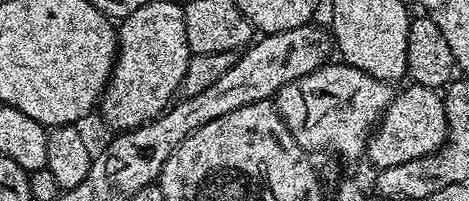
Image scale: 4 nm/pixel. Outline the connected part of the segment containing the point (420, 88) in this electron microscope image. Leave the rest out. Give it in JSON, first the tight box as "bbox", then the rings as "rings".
{"bbox":[365,83,447,169],"rings":[[[411,83],[403,92],[396,94],[391,104],[379,116],[370,139],[367,141],[365,159],[375,169],[405,165],[417,157],[431,155],[447,142],[447,118],[443,95],[436,88]]]}

